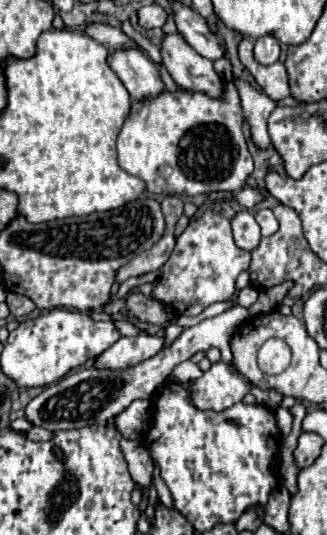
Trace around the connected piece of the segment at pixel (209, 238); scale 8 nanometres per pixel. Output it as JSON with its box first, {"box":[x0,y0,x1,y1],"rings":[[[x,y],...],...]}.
{"box":[152,210,250,316],"rings":[[[208,210],[196,216],[194,222],[190,222],[190,226],[178,236],[170,260],[162,266],[162,274],[154,282],[152,296],[174,310],[174,314],[198,316],[210,304],[230,300],[230,296],[234,296],[238,274],[248,270],[248,266],[250,252],[244,252],[234,244],[230,220]]]}

